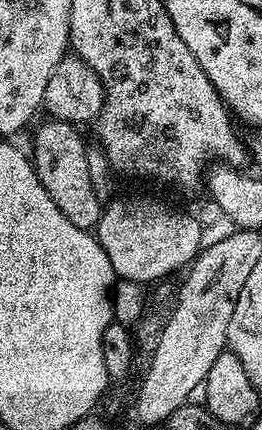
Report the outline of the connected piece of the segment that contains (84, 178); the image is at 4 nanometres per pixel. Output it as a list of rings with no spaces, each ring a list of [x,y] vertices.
[[[47,120],[33,134],[33,150],[31,161],[37,170],[43,188],[47,188],[47,196],[55,200],[59,212],[75,224],[75,228],[96,231],[103,203],[95,200],[95,188],[91,188],[91,175],[87,169],[87,142],[81,139],[76,125],[71,122]]]

